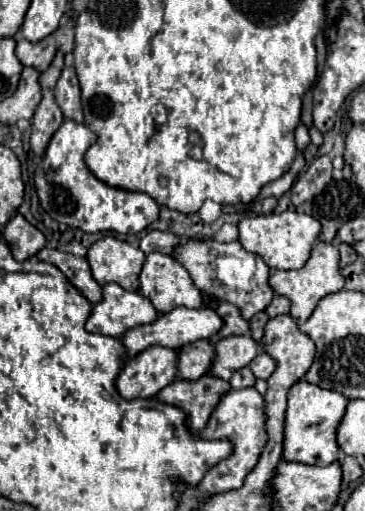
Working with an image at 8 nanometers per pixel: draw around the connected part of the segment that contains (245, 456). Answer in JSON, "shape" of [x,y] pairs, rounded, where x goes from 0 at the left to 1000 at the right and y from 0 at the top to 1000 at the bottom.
{"shape":[[[699,759],[622,767],[605,779],[589,806],[578,810],[573,830],[562,834],[562,841],[545,853],[562,861],[633,861],[644,869],[644,885],[562,928],[562,935],[545,947],[545,959],[595,967],[595,963],[622,963],[622,959],[655,955],[666,947],[671,932],[699,916],[699,908],[715,892],[715,881],[726,877],[732,841],[726,841],[726,783],[721,783],[721,775]]]}

